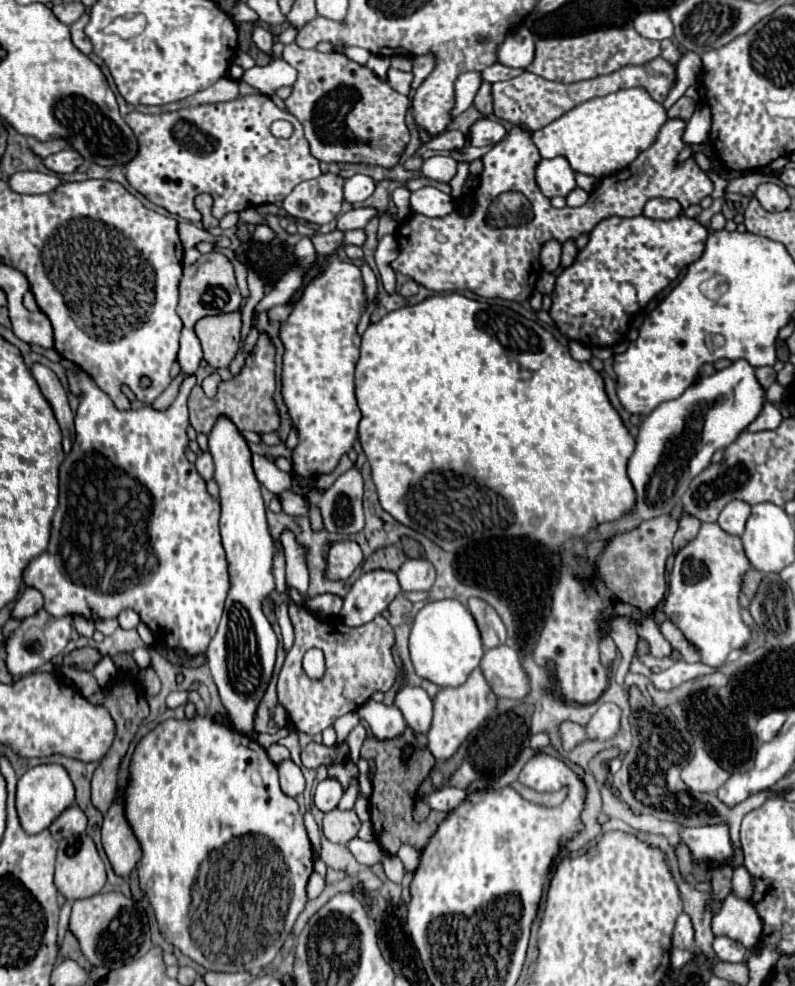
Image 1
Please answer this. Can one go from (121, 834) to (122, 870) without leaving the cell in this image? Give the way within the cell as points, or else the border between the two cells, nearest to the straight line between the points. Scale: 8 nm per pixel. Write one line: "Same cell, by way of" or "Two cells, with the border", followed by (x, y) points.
Same cell, by way of (116, 843)

